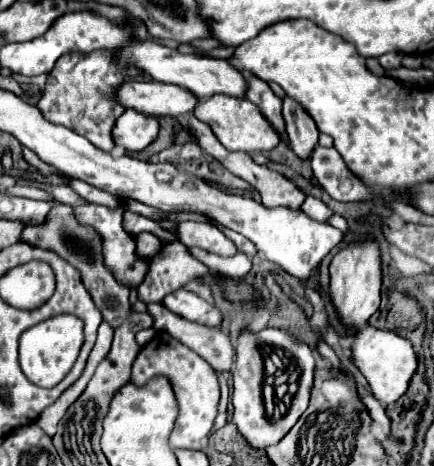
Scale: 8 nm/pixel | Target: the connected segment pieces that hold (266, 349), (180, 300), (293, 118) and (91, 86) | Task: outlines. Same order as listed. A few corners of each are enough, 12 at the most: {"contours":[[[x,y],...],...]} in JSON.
{"contours":[[[282,329],[240,331],[232,421],[278,443],[308,407],[312,349]],[[186,289],[164,305],[192,323],[220,327],[222,311]],[[288,95],[282,117],[294,153],[318,145],[314,119]],[[110,51],[64,55],[36,107],[108,151],[124,111]]]}

